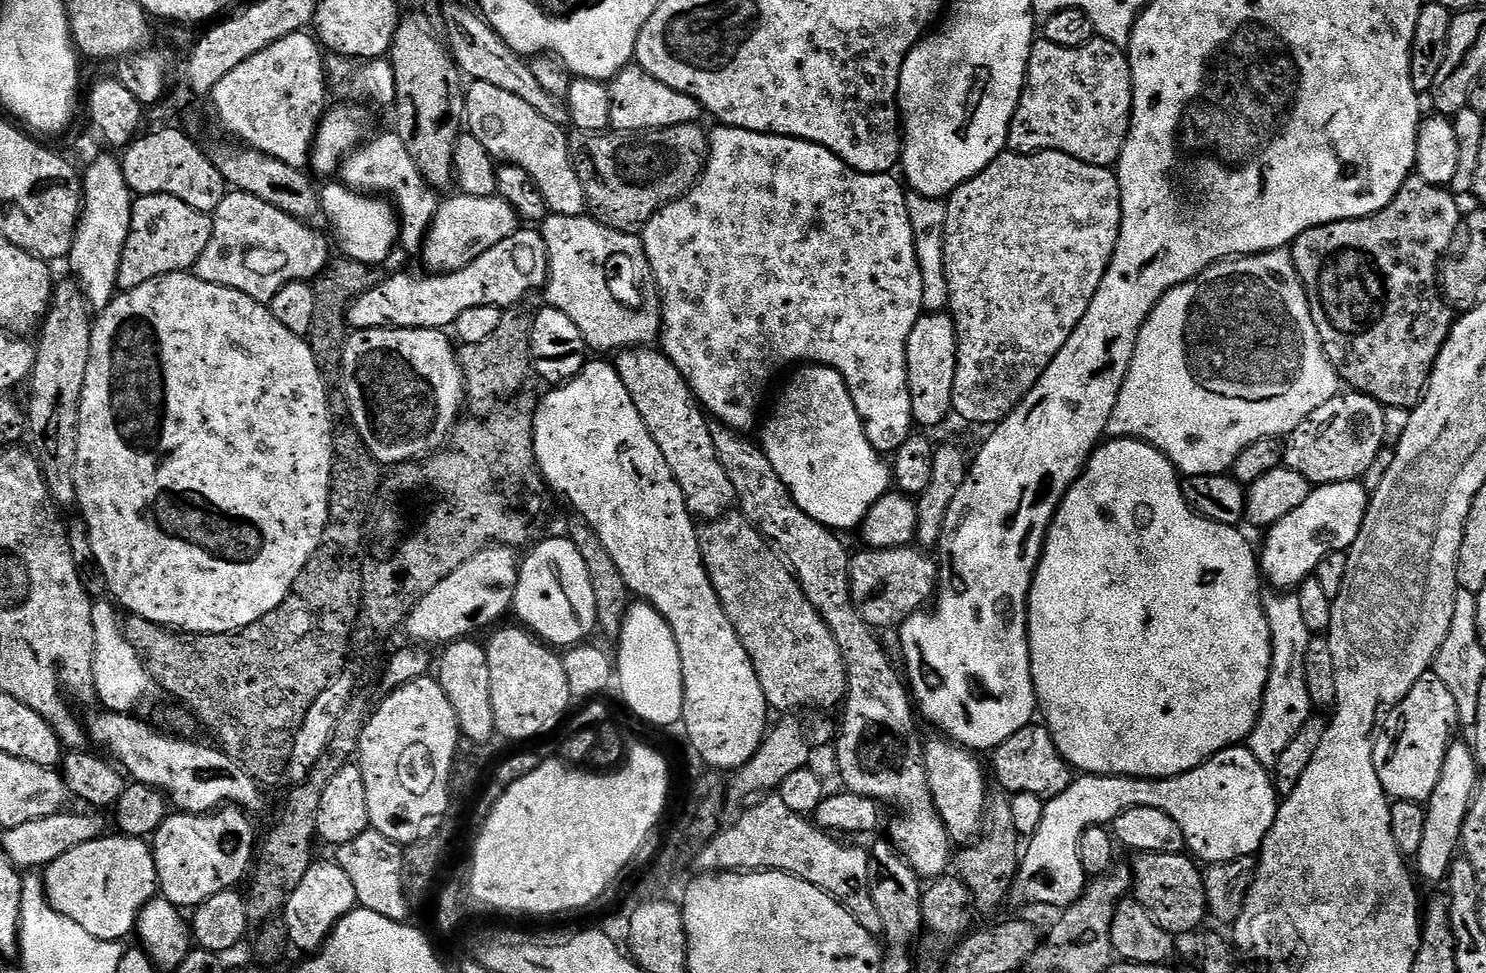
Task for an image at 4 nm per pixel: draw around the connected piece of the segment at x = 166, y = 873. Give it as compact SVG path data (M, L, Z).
M225 806L207 814L181 811L169 814L150 840L154 866L158 874L159 895L181 910L192 910L214 894L235 889L236 883L244 875L244 879L249 875L254 864L254 853L258 848L258 836L256 840L251 819L253 820L253 817L245 809L235 806Z

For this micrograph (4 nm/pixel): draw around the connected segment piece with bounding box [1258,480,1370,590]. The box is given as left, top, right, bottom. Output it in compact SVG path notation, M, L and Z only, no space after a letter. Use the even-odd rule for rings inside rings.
M1360 480L1338 482L1337 484L1321 484L1313 487L1312 493L1294 510L1294 514L1286 514L1282 522L1267 529L1264 540L1264 552L1259 553L1258 563L1263 575L1273 584L1276 590L1295 590L1307 576L1315 573L1318 562L1331 552L1347 552L1352 547L1354 538L1358 538L1358 530L1362 530L1362 522L1368 509L1369 489L1363 488Z

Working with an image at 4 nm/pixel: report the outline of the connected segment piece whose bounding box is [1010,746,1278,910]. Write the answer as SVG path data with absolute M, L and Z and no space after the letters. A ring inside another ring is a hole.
M1246 746L1227 748L1210 757L1202 766L1190 770L1186 774L1178 774L1170 778L1142 778L1141 776L1090 776L1080 774L1073 779L1062 794L1047 801L1042 814L1042 822L1038 830L1027 841L1022 852L1020 871L1016 873L1016 881L1012 884L1011 903L1016 904L1049 904L1055 910L1063 910L1075 904L1084 894L1090 883L1090 877L1082 866L1080 843L1082 834L1091 828L1111 826L1118 814L1126 814L1126 810L1134 810L1134 806L1154 806L1154 810L1162 810L1162 814L1170 814L1174 822L1182 830L1184 845L1197 861L1205 865L1234 862L1238 858L1256 856L1264 847L1266 834L1270 834L1270 826L1274 826L1278 793L1273 773L1250 754Z

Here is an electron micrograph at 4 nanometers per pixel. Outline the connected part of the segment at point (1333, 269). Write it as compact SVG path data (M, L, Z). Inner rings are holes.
M1413 174L1398 190L1396 197L1374 215L1363 216L1357 220L1339 220L1333 224L1320 224L1316 228L1303 232L1290 246L1296 273L1308 295L1308 305L1310 306L1310 314L1314 318L1314 326L1318 330L1324 352L1330 358L1334 370L1349 389L1373 396L1385 409L1404 408L1403 410L1411 410L1419 404L1420 399L1428 390L1428 379L1432 373L1432 367L1436 365L1438 354L1452 329L1454 309L1451 304L1445 302L1438 287L1438 269L1448 249L1451 248L1452 241L1456 239L1457 228L1462 223L1462 211L1460 212L1460 208L1456 204L1459 204L1457 197L1453 196L1447 187L1431 185L1422 177Z

